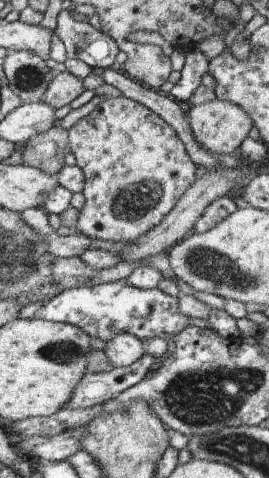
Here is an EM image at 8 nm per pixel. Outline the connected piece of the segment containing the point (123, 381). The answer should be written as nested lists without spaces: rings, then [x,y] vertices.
[[[145,352],[142,360],[136,360],[134,364],[127,367],[114,367],[111,374],[86,372],[65,408],[76,410],[76,408],[101,406],[144,380],[148,371],[156,367],[158,362],[159,360]]]

